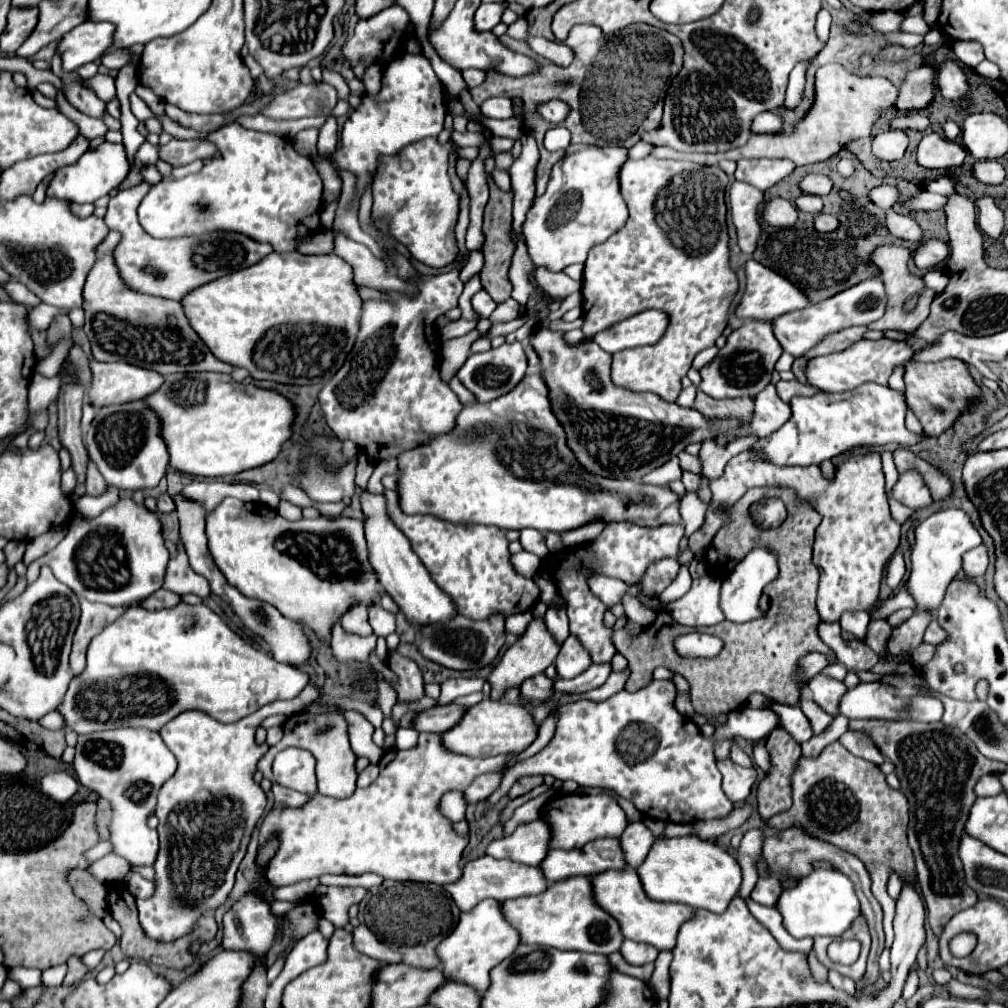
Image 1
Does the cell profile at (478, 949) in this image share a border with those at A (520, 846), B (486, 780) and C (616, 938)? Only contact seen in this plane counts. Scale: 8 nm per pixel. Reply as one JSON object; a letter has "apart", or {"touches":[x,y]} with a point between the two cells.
{"A":"apart","B":"apart","C":{"touches":[510,922]}}

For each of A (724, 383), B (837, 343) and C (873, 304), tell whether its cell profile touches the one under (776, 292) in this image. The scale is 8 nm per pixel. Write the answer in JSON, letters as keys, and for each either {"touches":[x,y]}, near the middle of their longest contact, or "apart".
{"A":{"touches":[758,320]},"B":"apart","C":{"touches":[791,311]}}

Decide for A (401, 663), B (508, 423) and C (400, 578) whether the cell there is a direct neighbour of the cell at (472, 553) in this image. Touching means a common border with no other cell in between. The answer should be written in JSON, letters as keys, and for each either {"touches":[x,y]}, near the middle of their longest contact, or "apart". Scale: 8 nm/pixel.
{"A":"apart","B":{"touches":[443,519]},"C":{"touches":[417,555]}}

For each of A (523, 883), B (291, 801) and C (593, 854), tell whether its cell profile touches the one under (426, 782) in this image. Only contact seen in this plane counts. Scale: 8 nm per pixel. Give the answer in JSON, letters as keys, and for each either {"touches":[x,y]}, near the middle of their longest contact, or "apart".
{"A":{"touches":[456,880]},"B":{"touches":[294,808]},"C":"apart"}

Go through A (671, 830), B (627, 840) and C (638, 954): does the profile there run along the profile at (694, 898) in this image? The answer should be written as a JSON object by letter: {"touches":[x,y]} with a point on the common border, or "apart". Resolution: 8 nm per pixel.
{"A":{"touches":[677,836]},"B":{"touches":[647,853]},"C":"apart"}

